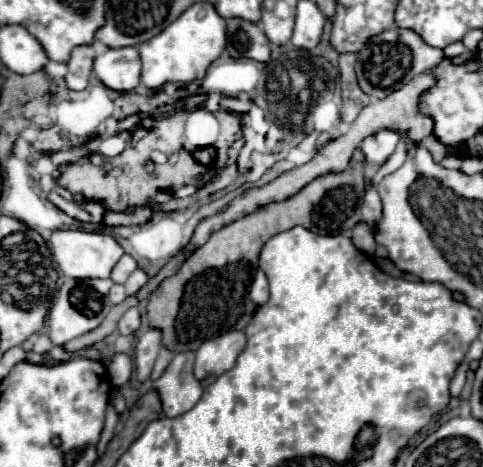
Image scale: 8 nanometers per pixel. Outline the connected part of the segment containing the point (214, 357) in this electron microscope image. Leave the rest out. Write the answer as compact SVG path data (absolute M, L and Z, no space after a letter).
M228 331L212 341L204 341L204 345L196 351L194 375L196 379L206 379L208 375L222 375L230 371L238 359L238 355L246 347L244 331Z

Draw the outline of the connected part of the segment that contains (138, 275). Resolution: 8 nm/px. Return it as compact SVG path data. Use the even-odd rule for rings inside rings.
M136 269L136 271L126 279L126 283L124 283L126 293L128 293L128 295L134 295L146 281L148 281L148 275L146 275L142 269Z

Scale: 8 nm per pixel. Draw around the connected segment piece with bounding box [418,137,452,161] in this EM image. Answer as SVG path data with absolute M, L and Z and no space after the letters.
M426 137L422 143L418 143L418 145L424 145L424 147L428 147L428 151L432 153L432 157L434 157L434 161L442 161L452 149L448 147L448 145L444 145L438 137Z

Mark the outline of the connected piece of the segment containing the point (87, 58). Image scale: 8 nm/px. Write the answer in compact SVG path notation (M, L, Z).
M78 45L68 61L68 73L66 73L66 85L68 89L82 91L88 85L94 57L98 55L94 45Z

